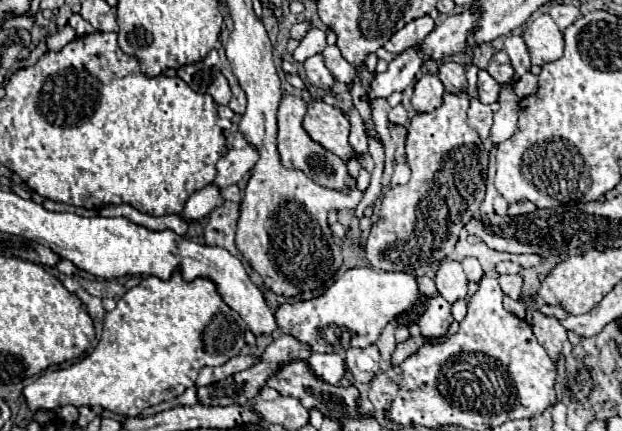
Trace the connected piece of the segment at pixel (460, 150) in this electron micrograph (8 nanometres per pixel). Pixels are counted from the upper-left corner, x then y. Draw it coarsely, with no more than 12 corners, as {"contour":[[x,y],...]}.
{"contour":[[444,94],[408,128],[410,180],[384,190],[376,270],[448,258],[484,200],[488,152]]}

